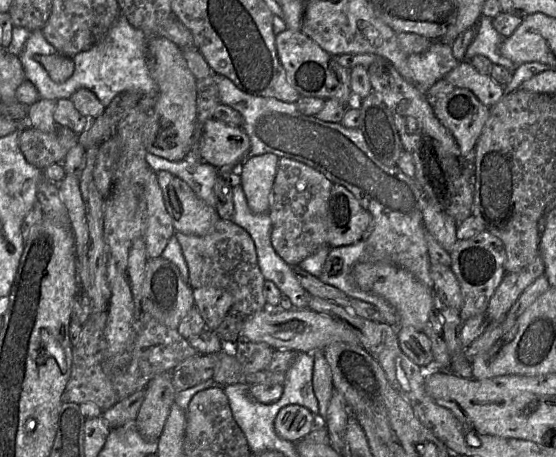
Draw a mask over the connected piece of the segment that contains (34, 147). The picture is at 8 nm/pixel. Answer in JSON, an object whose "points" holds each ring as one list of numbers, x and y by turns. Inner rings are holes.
{"points":[[61,125,49,133,25,128,19,137,19,147,29,164,44,170,52,164,62,164,70,149,79,143,78,135]]}

